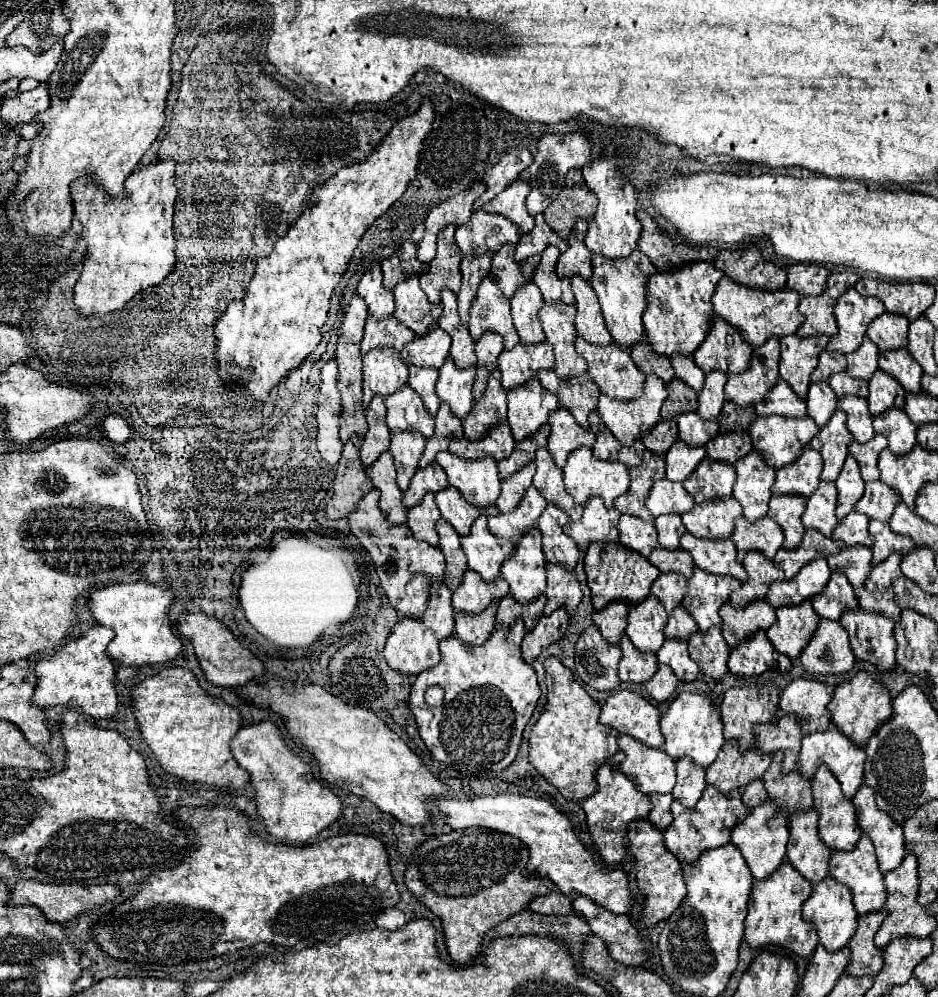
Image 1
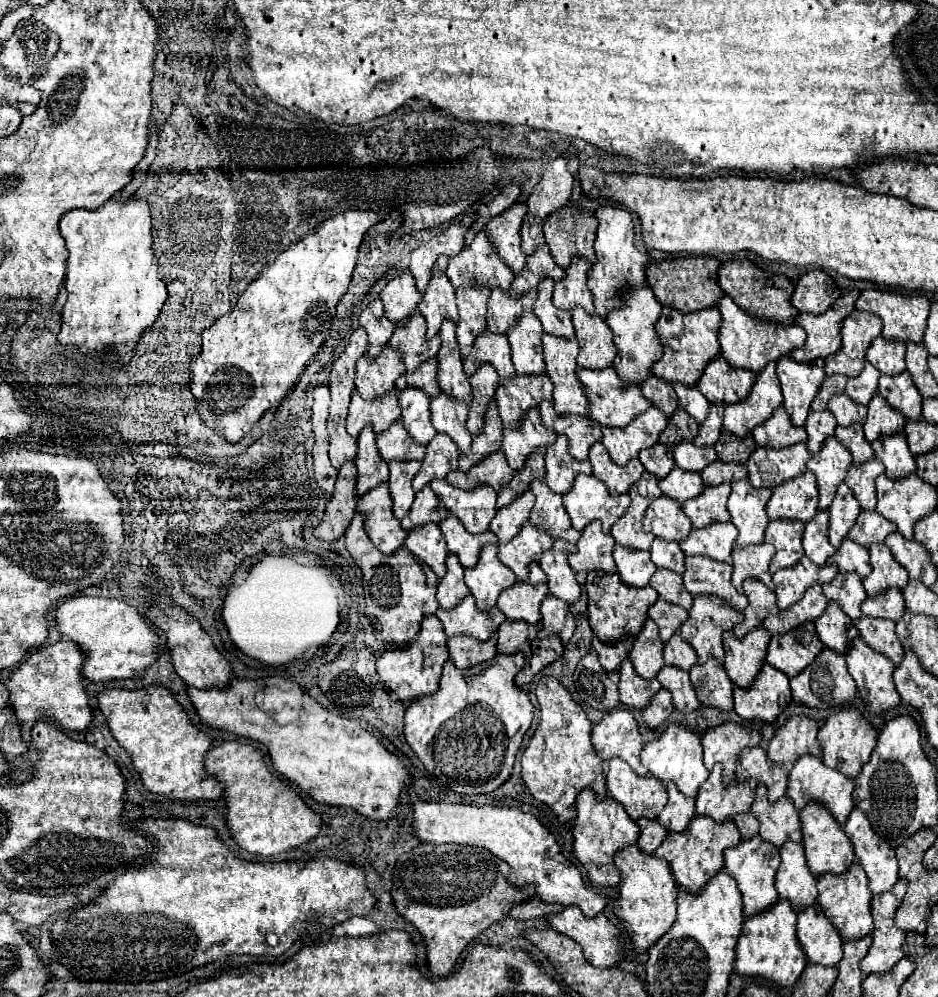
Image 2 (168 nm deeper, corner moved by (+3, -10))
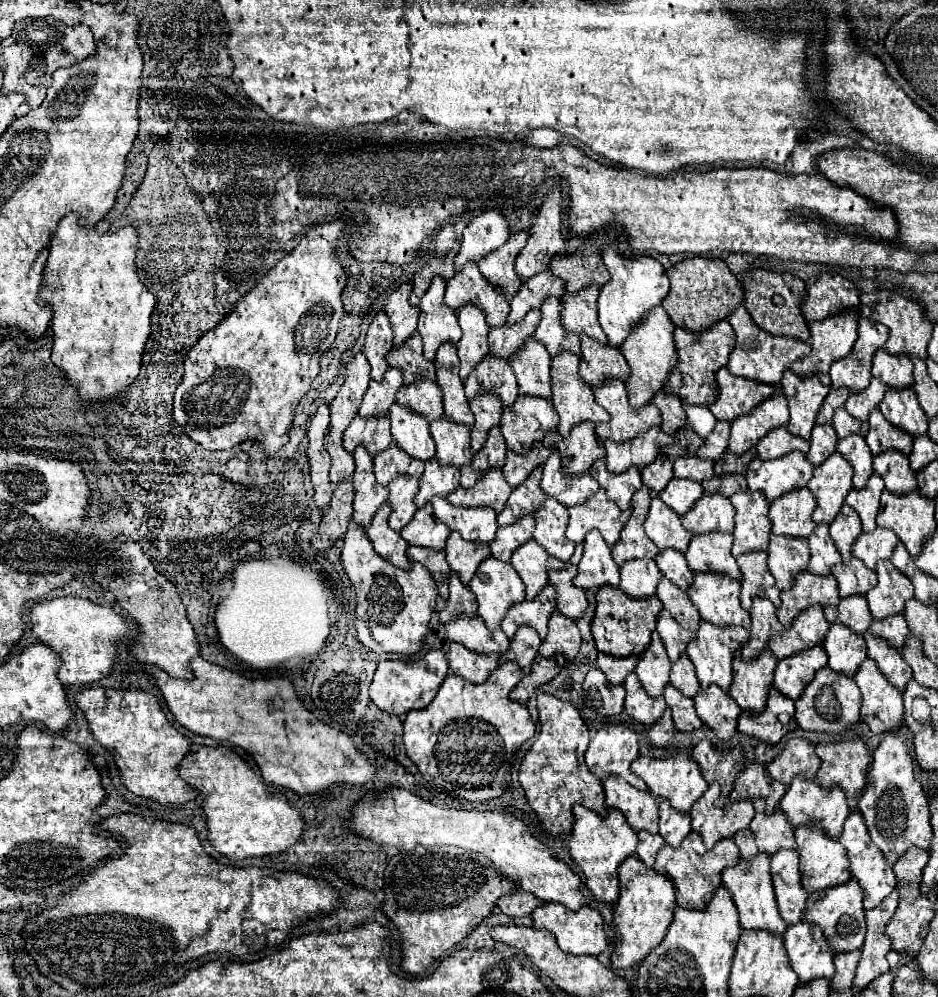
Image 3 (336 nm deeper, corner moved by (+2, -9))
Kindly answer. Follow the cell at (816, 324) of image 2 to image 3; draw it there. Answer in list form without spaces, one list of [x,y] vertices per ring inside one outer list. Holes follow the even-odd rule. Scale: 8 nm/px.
[[[845,311],[823,321],[809,325],[811,331],[811,355],[795,361],[791,371],[797,377],[813,373],[829,373],[833,361],[843,359],[857,341],[857,311]]]

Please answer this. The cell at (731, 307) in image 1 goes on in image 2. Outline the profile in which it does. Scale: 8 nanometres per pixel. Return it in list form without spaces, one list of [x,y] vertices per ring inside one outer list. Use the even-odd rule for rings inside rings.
[[[724,296],[718,302],[718,308],[722,312],[722,324],[718,330],[718,342],[722,348],[722,356],[728,360],[734,368],[744,368],[752,372],[760,372],[768,362],[776,362],[782,354],[790,354],[794,348],[802,346],[806,340],[806,332],[796,324],[780,324],[770,320],[760,320],[756,316],[746,314],[730,296]]]

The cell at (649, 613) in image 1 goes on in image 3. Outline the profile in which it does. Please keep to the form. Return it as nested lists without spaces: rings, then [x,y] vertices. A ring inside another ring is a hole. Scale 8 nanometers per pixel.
[[[655,631],[651,645],[647,647],[647,651],[643,655],[639,655],[639,663],[635,669],[639,681],[649,697],[663,697],[663,689],[669,683],[669,669],[671,669],[671,661],[667,659],[663,641],[659,639],[659,635]]]

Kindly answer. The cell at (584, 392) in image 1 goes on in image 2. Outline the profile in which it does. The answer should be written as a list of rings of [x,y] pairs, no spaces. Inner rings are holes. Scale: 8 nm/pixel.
[[[542,400],[538,410],[542,412],[542,422],[552,428],[554,432],[566,434],[570,442],[570,454],[578,460],[588,458],[588,450],[592,442],[598,442],[602,438],[600,426],[596,420],[588,416],[576,416],[576,414],[558,414],[550,400]]]

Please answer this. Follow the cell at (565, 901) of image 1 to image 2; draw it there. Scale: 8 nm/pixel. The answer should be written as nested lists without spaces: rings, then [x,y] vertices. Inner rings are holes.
[[[534,898],[534,900],[514,906],[510,910],[510,916],[518,918],[518,920],[530,920],[530,918],[540,918],[540,916],[550,916],[552,912],[560,912],[560,910],[562,910],[562,906],[558,906],[558,904],[546,904],[540,898]]]

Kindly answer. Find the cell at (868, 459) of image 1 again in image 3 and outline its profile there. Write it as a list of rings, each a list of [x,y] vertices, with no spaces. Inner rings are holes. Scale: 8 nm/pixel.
[[[873,473],[873,477],[869,479],[867,487],[863,491],[849,491],[847,495],[847,505],[853,507],[857,511],[857,515],[861,517],[861,523],[863,523],[863,531],[873,531],[877,525],[875,525],[875,517],[879,513],[879,497],[883,493],[883,479],[879,479],[879,475]]]

